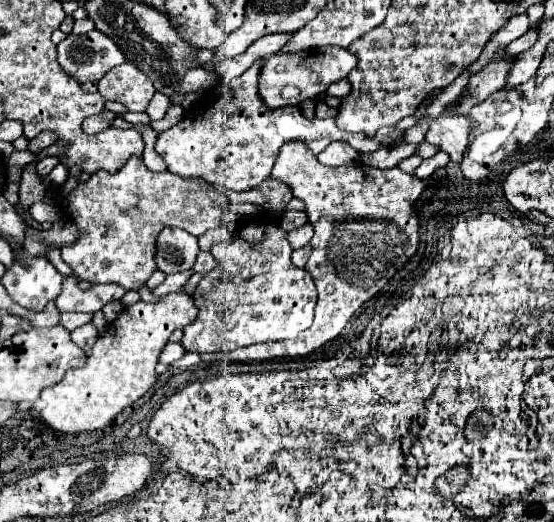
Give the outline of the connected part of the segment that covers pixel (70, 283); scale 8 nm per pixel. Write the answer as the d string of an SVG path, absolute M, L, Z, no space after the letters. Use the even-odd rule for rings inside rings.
M63 276L63 290L55 300L59 312L97 312L107 302L121 300L125 288L119 284L93 284L81 290L75 276Z

